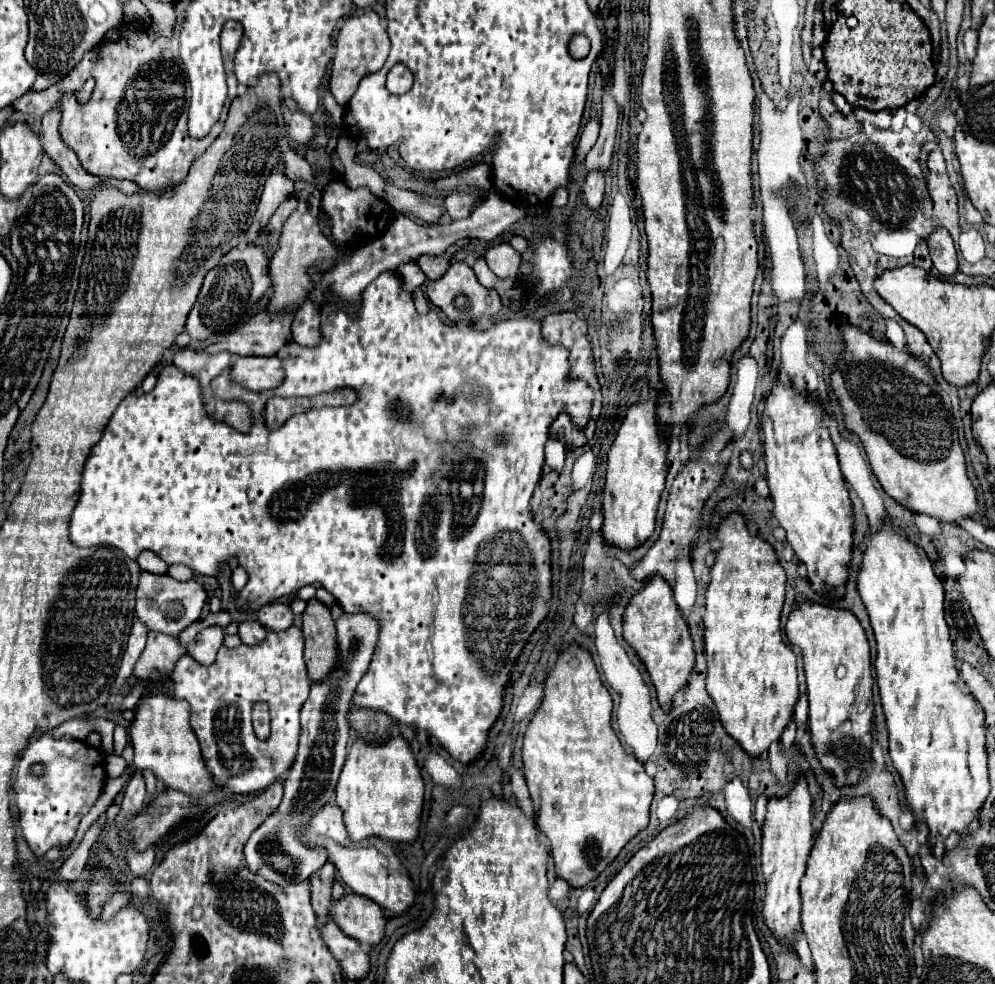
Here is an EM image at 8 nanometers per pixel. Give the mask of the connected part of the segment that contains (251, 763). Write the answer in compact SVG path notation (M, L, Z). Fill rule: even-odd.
M290 626L284 632L268 632L264 644L218 650L212 666L194 664L190 656L182 656L172 672L174 698L190 704L190 726L196 734L206 768L220 790L214 790L214 800L222 802L230 796L256 794L278 782L298 750L300 738L300 708L308 698L310 680L302 658L302 630ZM256 702L270 706L272 734L268 740L258 740L252 730L250 714Z

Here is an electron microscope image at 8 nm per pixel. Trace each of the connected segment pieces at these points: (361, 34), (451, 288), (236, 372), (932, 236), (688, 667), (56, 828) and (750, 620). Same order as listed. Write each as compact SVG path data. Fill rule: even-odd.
M364 12L344 22L344 26L336 36L336 56L332 62L332 76L330 76L330 90L340 106L348 104L348 100L358 88L358 82L364 76L378 72L384 66L388 52L390 52L390 40L376 12Z
M452 262L448 272L434 282L428 282L426 294L434 306L438 306L450 320L476 320L480 316L496 316L502 308L500 298L494 290L486 290L474 276L472 268L466 262Z
M238 355L234 358L232 378L248 390L262 392L276 388L284 378L284 370L274 355L270 358L250 358L248 355L244 358Z
M934 228L926 236L926 244L928 244L932 264L936 266L936 270L942 276L950 276L950 274L954 274L958 270L956 248L952 244L952 236L944 228Z
M652 576L644 582L644 588L632 596L624 612L624 640L634 648L636 656L646 666L662 710L670 712L674 696L688 684L694 668L694 644L690 628L674 602L672 588L660 576Z
M46 732L40 736L36 734L36 738L30 740L28 748L18 760L14 790L20 814L20 828L24 840L36 856L44 856L54 846L70 844L76 836L80 818L88 814L102 792L106 780L104 762L96 760L94 764L90 764L92 760L88 748L90 746L70 736L54 738L50 732ZM82 756L86 756L88 760L84 762ZM32 764L42 764L44 772L40 776L32 774Z
M740 514L730 516L718 528L718 540L722 548L716 552L716 564L710 570L710 586L706 590L704 610L704 642L706 642L706 690L714 700L720 722L728 736L732 736L744 752L758 758L768 752L774 742L780 742L784 728L788 726L794 706L798 702L798 676L796 656L784 644L780 632L780 610L784 604L786 572L776 560L774 548L762 536L750 536L746 522Z

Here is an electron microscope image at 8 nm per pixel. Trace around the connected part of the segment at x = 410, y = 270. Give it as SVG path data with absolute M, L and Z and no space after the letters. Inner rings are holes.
M416 262L402 264L402 266L398 268L398 274L400 274L400 278L402 278L404 290L408 290L408 292L414 292L414 290L420 288L420 286L424 284L424 280L426 280L424 272L420 270L420 266L418 266Z

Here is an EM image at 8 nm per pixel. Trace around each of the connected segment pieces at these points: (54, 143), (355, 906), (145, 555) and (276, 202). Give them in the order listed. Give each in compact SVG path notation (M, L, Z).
M50 110L44 114L42 118L42 142L44 142L44 152L60 166L60 170L66 174L66 178L70 180L70 184L82 188L82 190L94 190L96 184L100 184L102 180L88 174L78 156L60 140L60 132L58 132L58 126L60 126L60 110Z
M346 894L342 900L332 902L332 920L346 936L362 944L376 946L384 938L386 918L382 908L358 894Z
M140 552L136 562L140 564L142 570L152 574L166 574L168 570L168 564L164 564L164 560L160 560L160 556L156 556L154 552Z
M274 170L272 176L266 180L266 186L264 186L264 194L260 198L260 204L258 204L258 210L254 214L254 220L246 232L246 242L252 244L266 228L270 216L276 212L276 208L280 206L280 202L284 202L294 190L294 182L288 180L280 170Z

